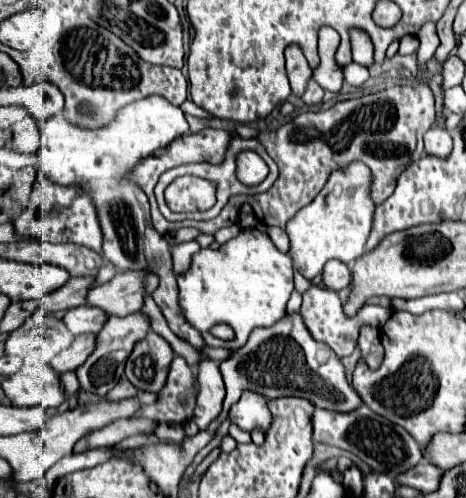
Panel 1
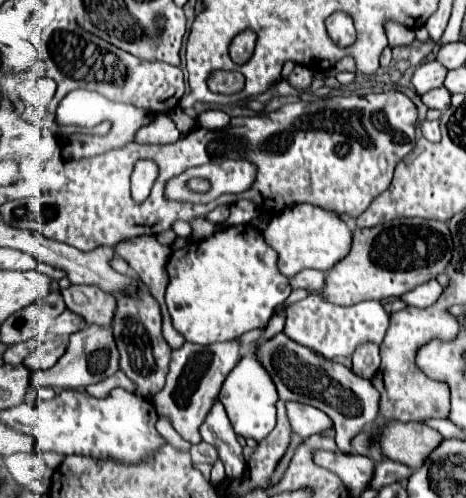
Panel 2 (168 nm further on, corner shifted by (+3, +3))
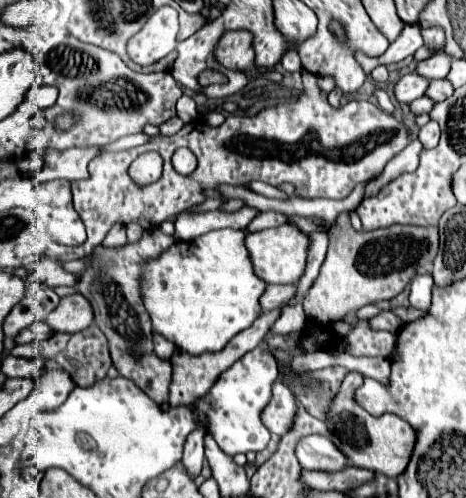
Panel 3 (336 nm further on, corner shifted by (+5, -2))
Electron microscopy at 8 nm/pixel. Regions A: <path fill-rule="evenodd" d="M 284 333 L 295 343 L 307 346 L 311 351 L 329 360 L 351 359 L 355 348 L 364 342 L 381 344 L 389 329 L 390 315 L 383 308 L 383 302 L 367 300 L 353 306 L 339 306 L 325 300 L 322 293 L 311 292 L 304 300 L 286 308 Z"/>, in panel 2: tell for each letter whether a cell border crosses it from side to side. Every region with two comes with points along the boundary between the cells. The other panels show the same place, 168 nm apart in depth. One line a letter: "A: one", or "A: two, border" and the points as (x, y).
A: one

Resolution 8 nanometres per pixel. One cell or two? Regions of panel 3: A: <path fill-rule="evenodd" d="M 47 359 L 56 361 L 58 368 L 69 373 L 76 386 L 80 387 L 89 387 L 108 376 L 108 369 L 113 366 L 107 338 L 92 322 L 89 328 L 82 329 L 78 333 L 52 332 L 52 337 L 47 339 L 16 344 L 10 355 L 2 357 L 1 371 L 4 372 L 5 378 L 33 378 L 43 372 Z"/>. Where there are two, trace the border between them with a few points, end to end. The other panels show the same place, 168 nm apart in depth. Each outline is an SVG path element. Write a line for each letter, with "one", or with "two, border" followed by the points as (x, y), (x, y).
A: two, border (10, 355), (28, 358), (41, 355), (45, 360)

